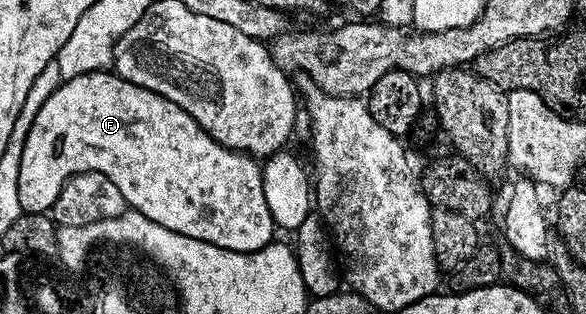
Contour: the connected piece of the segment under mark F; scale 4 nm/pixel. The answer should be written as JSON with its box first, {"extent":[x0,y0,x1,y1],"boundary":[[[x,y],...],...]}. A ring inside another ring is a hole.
{"extent":[19,69,276,254],"boundary":[[[109,69],[93,70],[67,78],[48,96],[36,112],[27,138],[19,170],[19,208],[23,214],[44,214],[72,176],[100,172],[120,188],[127,207],[139,210],[148,220],[156,220],[172,232],[216,244],[241,254],[251,254],[276,238],[272,214],[264,200],[262,166],[251,155],[221,146],[184,108],[148,88],[140,88]]]}

